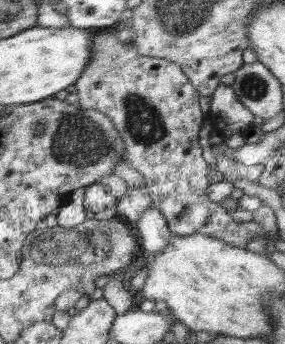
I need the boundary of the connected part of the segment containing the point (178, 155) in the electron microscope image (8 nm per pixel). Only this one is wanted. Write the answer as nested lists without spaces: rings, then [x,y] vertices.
[[[95,30],[92,41],[94,48],[91,51],[91,61],[74,83],[80,107],[85,110],[101,110],[112,119],[126,145],[125,159],[144,177],[143,187],[147,188],[154,206],[166,217],[171,233],[179,237],[203,233],[207,237],[219,238],[229,246],[247,248],[256,235],[265,232],[263,225],[254,220],[235,221],[226,208],[207,196],[209,165],[201,157],[201,145],[197,141],[199,127],[206,116],[199,107],[197,88],[187,77],[182,66],[162,56],[144,57],[138,53],[133,42],[121,43],[115,31]]]

